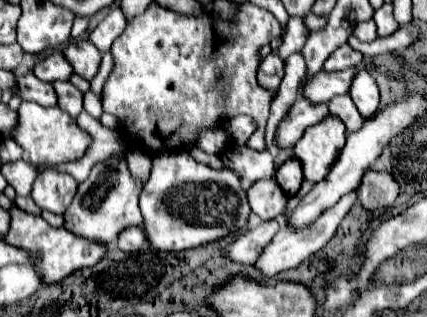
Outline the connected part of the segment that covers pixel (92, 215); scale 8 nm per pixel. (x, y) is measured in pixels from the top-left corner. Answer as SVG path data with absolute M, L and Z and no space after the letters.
M111 156L103 162L97 162L91 168L89 178L79 184L77 194L65 212L65 228L89 240L99 240L101 244L115 242L125 228L143 226L143 216L139 210L139 194L143 186L145 182L137 180L129 172L125 158Z

